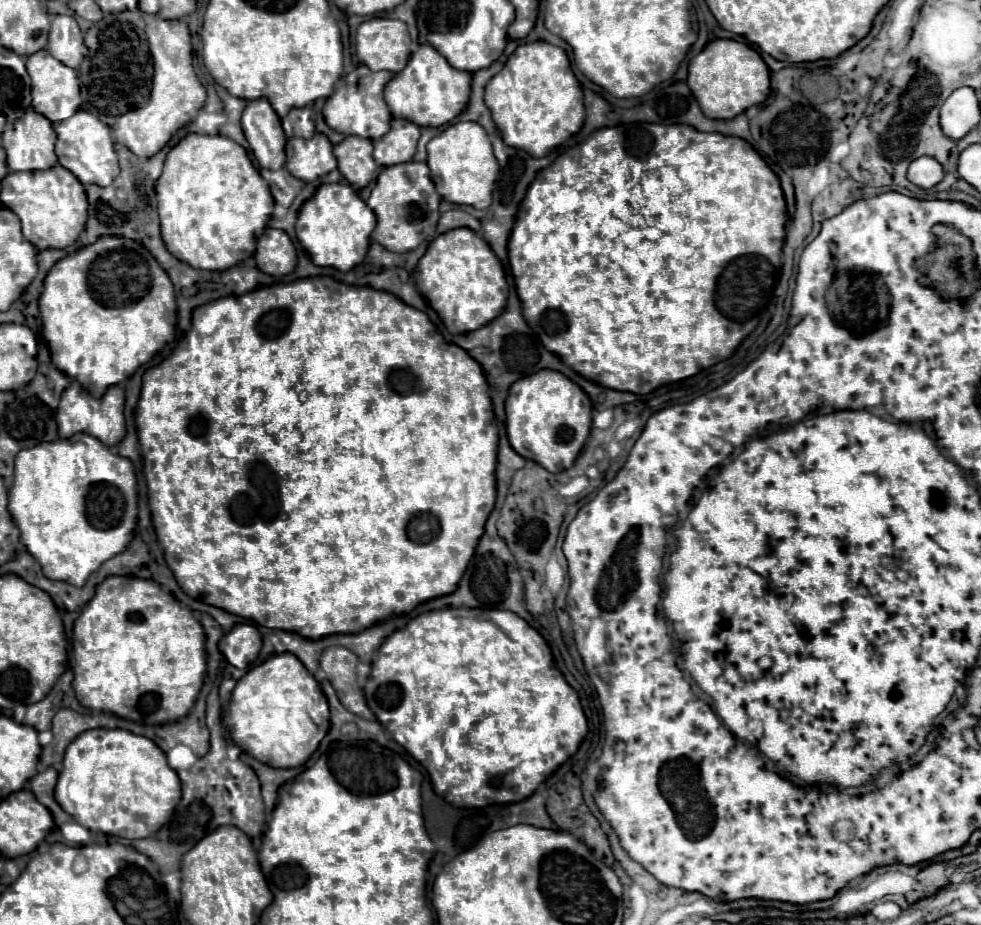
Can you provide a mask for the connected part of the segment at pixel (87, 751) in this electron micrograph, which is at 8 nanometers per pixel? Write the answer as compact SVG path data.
M94 728L66 748L54 798L64 812L92 832L130 840L148 838L168 822L180 802L180 780L150 738L128 730Z

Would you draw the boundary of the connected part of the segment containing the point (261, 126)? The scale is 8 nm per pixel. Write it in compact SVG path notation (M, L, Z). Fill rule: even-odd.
M266 98L250 100L242 112L244 136L262 168L278 170L284 166L286 136L278 114Z

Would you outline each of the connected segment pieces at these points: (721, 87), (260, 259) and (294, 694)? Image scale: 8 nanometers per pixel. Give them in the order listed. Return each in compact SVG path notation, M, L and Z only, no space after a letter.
M712 40L690 60L688 86L708 118L734 118L766 100L770 92L770 70L752 46L736 40Z
M266 228L256 244L256 264L270 276L290 274L296 266L296 250L290 236L284 230Z
M274 654L238 680L228 704L226 726L230 738L252 758L272 768L296 768L314 754L330 728L328 702L316 678L294 654Z

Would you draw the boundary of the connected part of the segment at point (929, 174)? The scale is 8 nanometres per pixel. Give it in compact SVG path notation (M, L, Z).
M930 156L916 158L908 168L908 180L920 188L932 188L942 180L942 166Z

